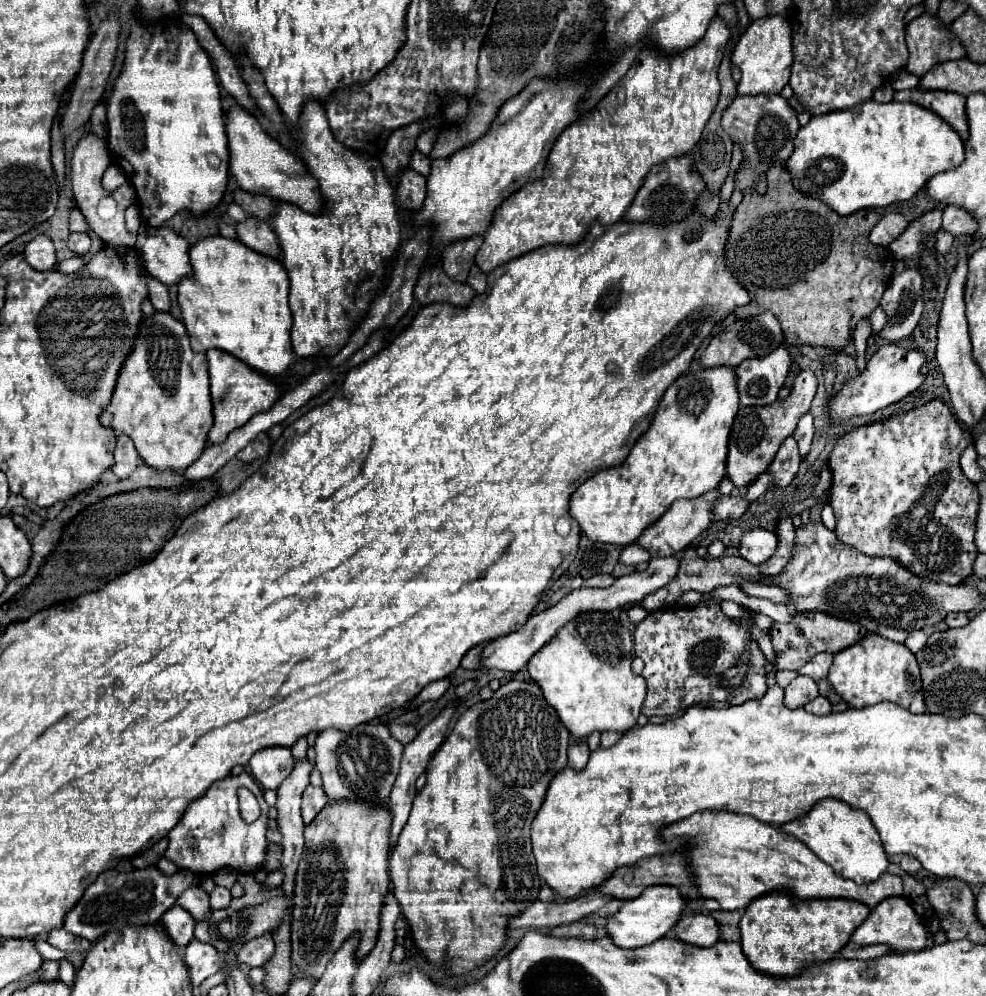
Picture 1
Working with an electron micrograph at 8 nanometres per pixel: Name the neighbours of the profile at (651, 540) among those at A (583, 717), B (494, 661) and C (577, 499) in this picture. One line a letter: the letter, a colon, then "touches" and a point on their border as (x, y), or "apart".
A: apart
B: touches (665, 556)
C: touches (671, 505)

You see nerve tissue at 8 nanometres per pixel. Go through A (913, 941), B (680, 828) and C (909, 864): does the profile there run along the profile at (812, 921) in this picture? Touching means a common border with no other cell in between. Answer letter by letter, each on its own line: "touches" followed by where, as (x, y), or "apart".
A: touches (859, 925)
B: touches (809, 899)
C: apart

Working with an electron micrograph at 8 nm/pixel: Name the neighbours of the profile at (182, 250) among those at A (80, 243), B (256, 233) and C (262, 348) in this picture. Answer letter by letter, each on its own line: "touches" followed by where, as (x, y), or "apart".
A: apart
B: apart
C: touches (190, 266)

